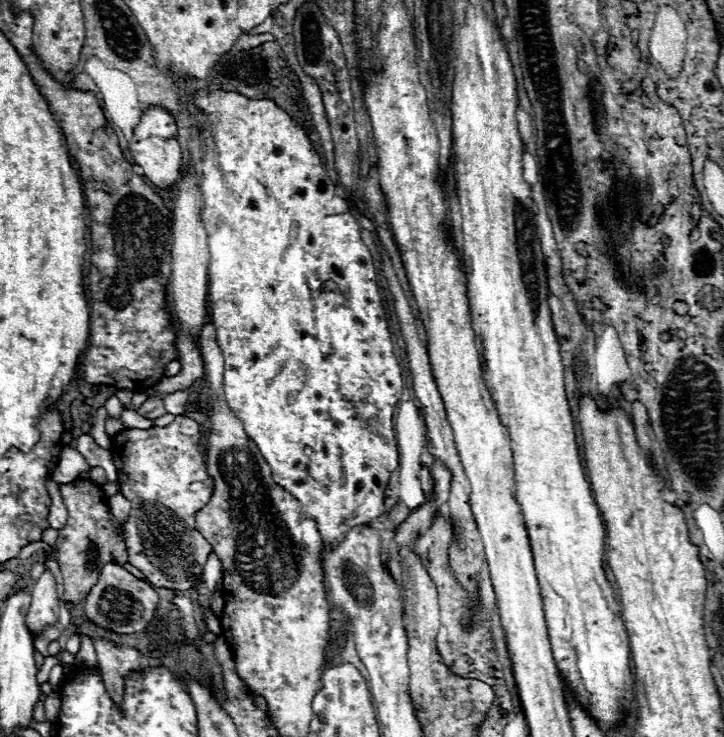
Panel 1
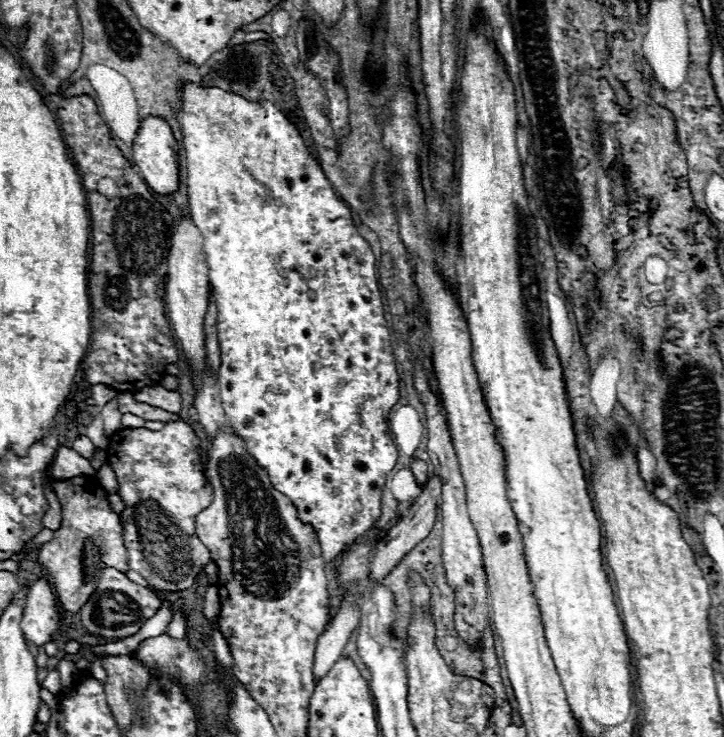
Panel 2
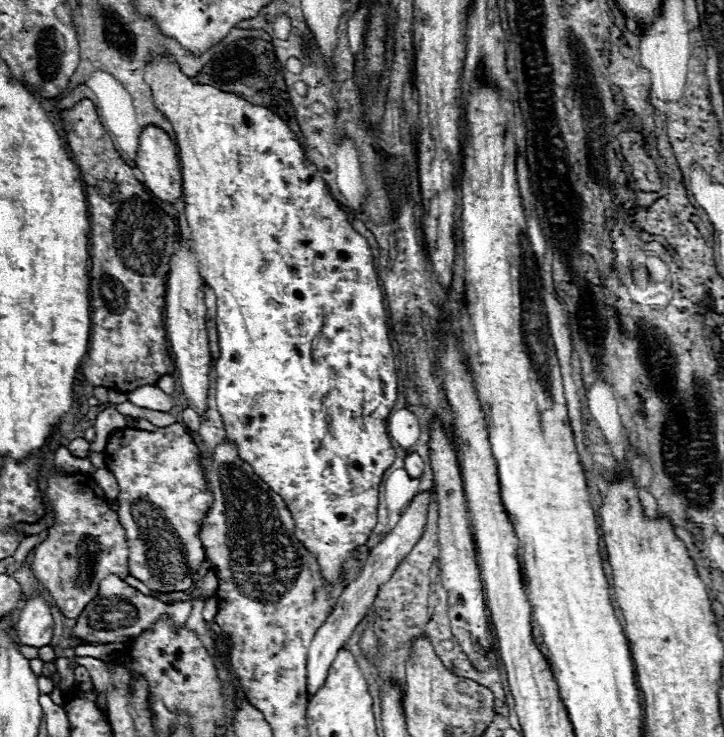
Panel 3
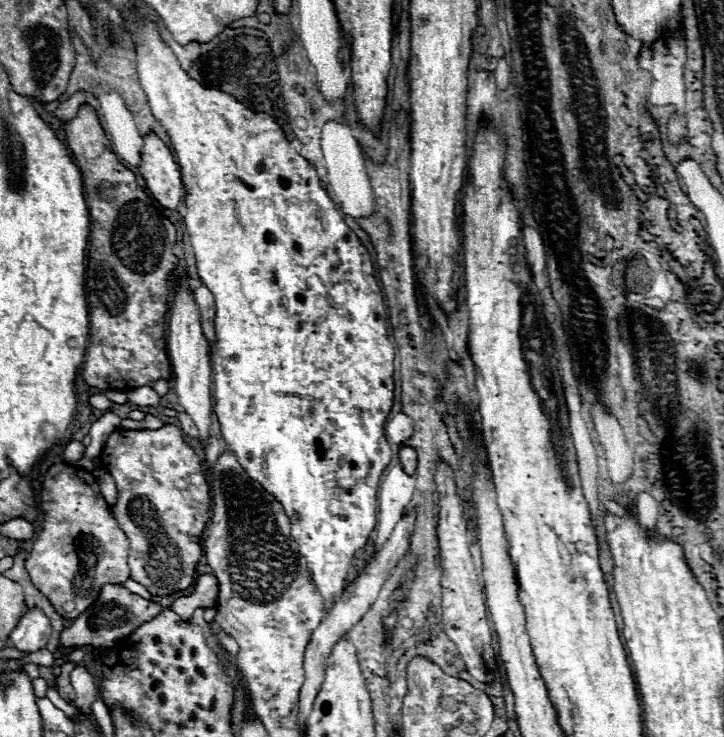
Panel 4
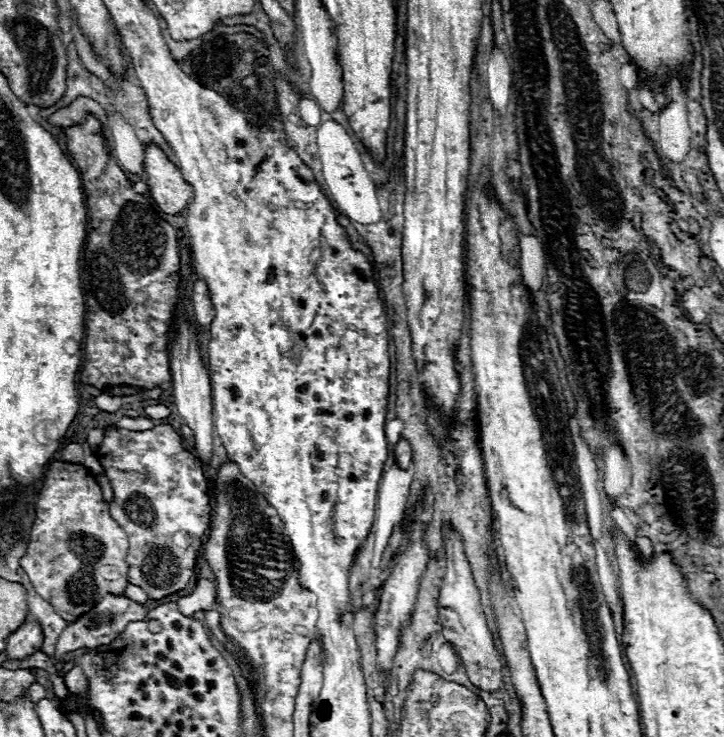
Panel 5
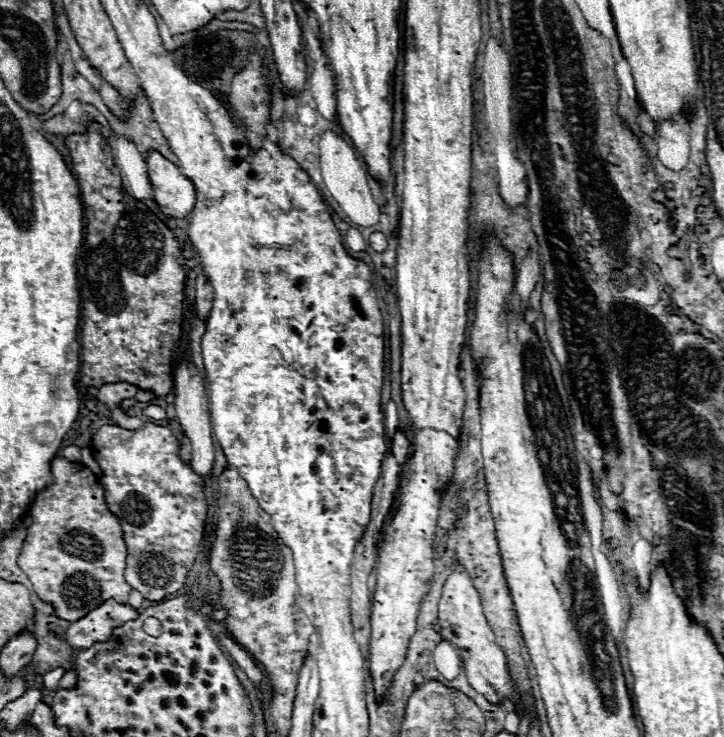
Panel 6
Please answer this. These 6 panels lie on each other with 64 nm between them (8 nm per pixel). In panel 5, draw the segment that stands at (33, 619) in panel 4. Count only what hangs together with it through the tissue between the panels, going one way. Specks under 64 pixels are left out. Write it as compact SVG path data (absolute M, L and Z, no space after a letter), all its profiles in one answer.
M24 622L14 634L8 636L6 642L6 660L24 660L36 654L42 646L42 630L36 622Z

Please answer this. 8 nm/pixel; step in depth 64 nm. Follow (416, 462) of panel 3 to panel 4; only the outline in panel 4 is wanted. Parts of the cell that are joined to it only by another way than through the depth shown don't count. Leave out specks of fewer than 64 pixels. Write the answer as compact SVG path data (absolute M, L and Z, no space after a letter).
M400 446L398 458L400 458L400 464L402 464L404 472L414 474L414 470L416 470L416 452L410 446Z

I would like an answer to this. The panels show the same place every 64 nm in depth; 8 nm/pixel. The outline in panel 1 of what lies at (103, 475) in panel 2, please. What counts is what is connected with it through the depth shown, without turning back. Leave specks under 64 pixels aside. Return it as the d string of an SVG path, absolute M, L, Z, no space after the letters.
M82 434L76 438L76 444L74 448L84 456L84 460L88 462L88 466L100 466L104 468L106 472L106 480L108 482L116 482L118 480L118 472L116 472L116 466L112 462L112 454L110 450L104 450L100 448L88 434Z

